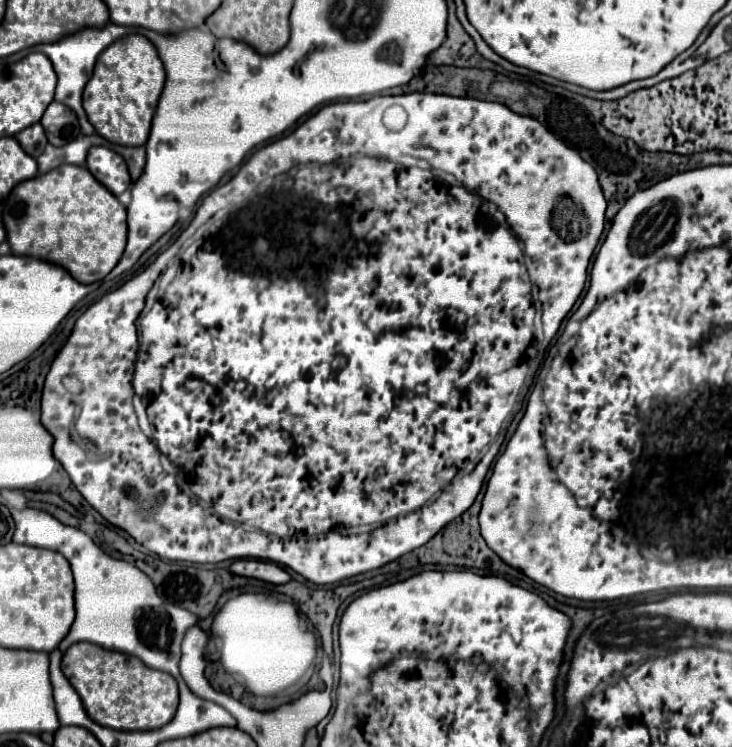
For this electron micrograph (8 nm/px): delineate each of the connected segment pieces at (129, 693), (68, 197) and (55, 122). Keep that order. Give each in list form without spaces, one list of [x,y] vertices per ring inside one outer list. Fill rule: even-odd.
[[[75,642],[63,654],[63,674],[69,678],[91,720],[115,730],[153,730],[165,726],[179,704],[177,680],[145,666],[139,658],[105,650],[97,644]]]
[[[73,164],[19,182],[5,200],[3,224],[13,254],[59,264],[81,284],[103,280],[127,244],[127,208],[85,166]]]
[[[51,102],[41,118],[41,126],[45,128],[49,142],[55,146],[63,146],[79,136],[77,114],[73,114],[73,110],[69,110],[61,102]]]

